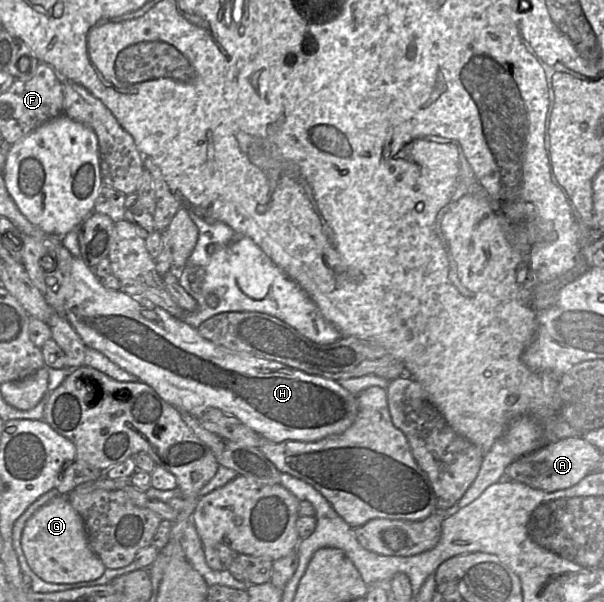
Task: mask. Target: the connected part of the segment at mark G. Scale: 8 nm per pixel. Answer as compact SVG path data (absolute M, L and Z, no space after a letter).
M65 494L41 506L25 523L21 546L30 568L42 580L74 584L100 578L106 567L91 549L84 522Z

